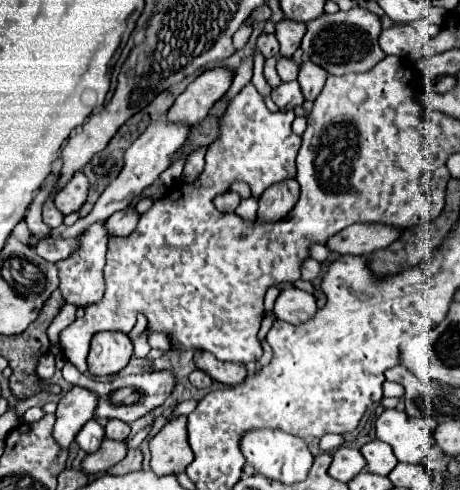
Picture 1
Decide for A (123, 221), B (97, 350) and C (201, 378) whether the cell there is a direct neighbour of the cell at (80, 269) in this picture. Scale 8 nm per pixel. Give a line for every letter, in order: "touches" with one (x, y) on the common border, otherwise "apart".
A: touches (106, 229)
B: apart
C: apart

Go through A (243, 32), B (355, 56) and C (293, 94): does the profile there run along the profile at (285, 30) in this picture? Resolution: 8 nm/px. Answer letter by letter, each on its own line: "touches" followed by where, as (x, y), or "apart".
A: apart
B: touches (304, 35)
C: apart

